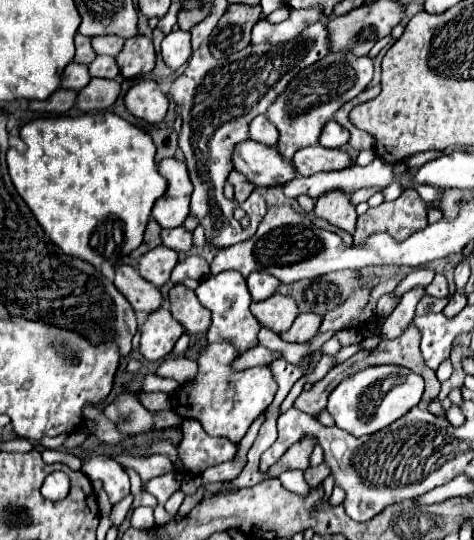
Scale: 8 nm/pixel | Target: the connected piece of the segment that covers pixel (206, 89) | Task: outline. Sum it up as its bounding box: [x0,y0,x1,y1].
[168,18,328,248]

